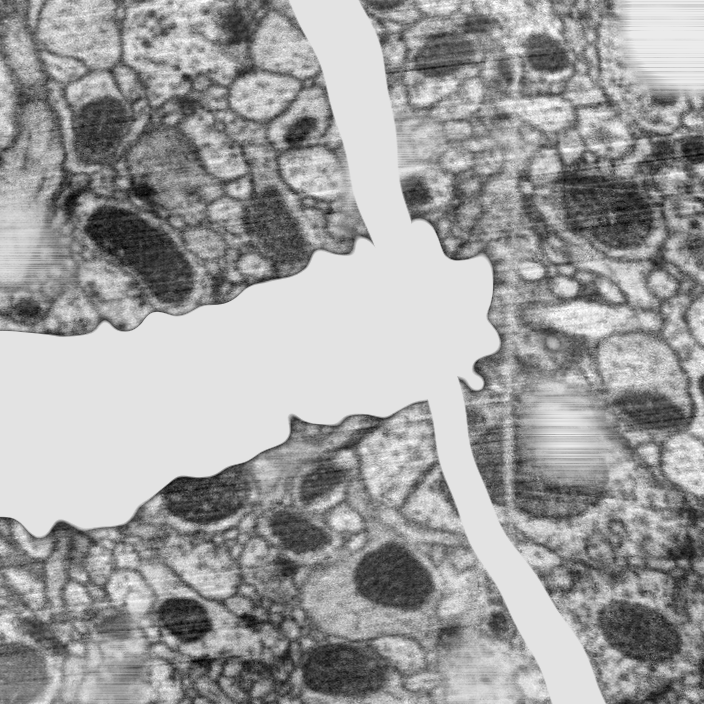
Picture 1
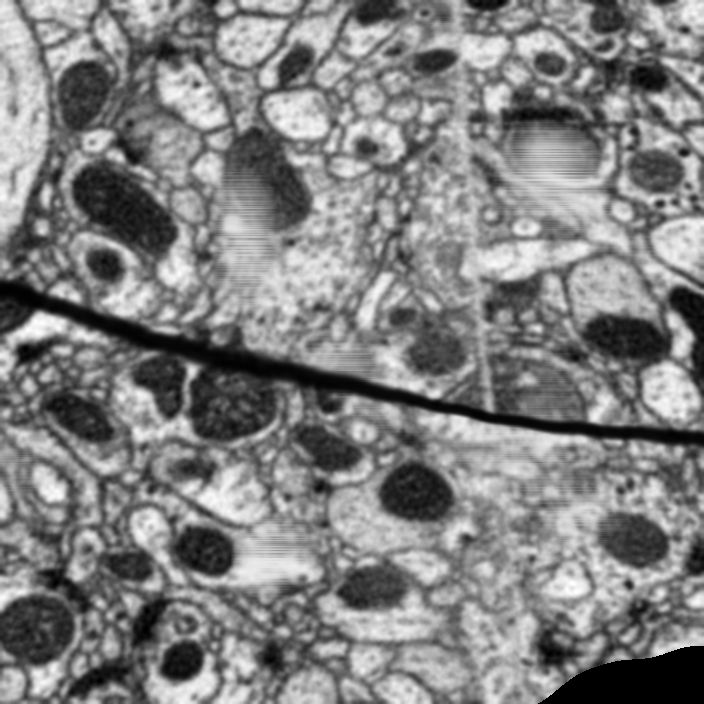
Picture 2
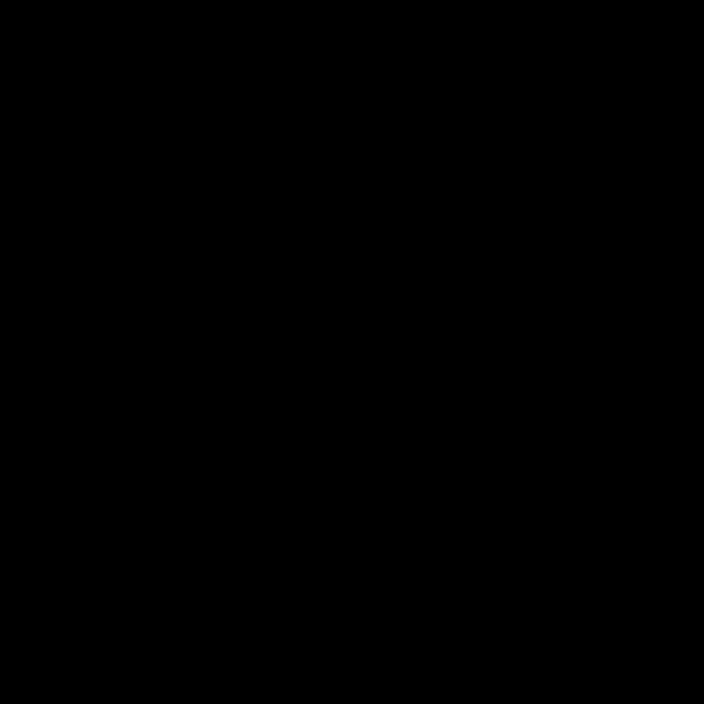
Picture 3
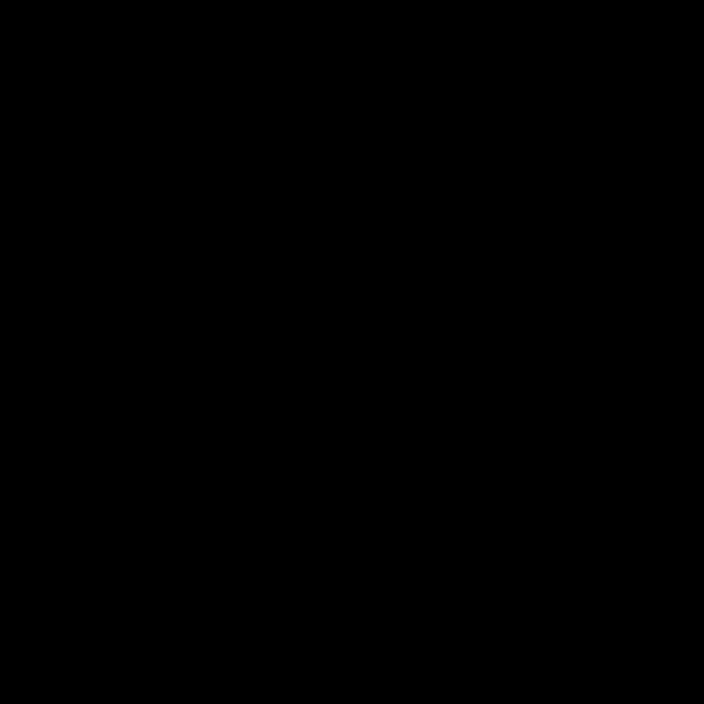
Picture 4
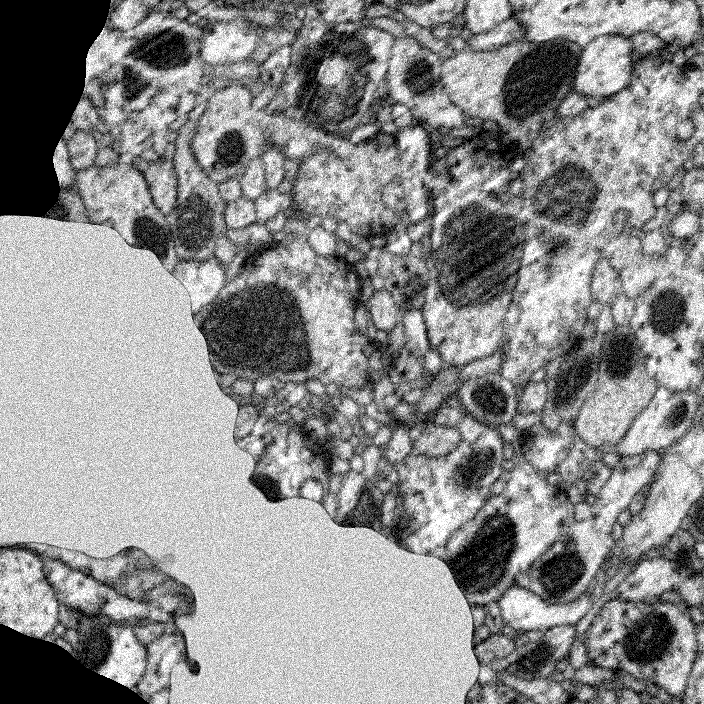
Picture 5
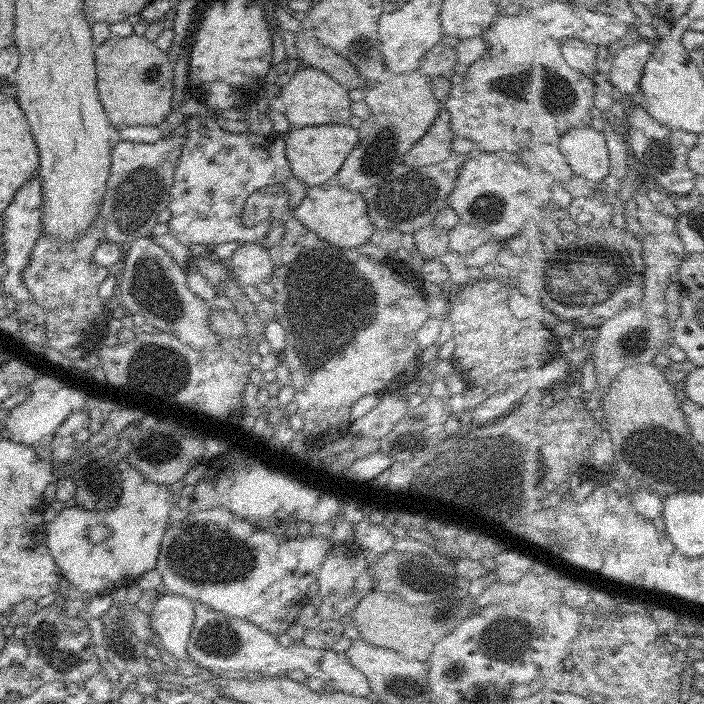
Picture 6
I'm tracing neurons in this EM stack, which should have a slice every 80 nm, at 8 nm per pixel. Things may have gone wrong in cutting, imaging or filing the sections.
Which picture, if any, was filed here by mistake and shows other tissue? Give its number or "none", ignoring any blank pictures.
none

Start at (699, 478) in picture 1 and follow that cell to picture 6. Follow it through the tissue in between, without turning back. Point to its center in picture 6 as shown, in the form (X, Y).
(700, 523)

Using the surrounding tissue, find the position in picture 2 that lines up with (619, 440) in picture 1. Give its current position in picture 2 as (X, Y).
(602, 375)

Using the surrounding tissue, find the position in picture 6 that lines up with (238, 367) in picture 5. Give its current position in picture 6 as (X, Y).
(285, 300)

